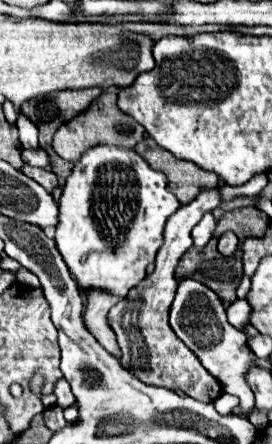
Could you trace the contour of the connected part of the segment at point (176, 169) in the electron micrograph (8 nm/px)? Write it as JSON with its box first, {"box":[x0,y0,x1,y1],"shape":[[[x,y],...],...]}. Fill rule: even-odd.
{"box":[134,136,220,204],"shape":[[[146,136],[136,148],[134,148],[154,170],[166,174],[168,188],[174,192],[180,200],[180,204],[190,204],[200,192],[214,190],[220,180],[214,176],[214,172],[206,172],[198,168],[196,164],[190,164],[186,160],[176,160],[166,152],[164,148],[158,148],[150,136]]]}

